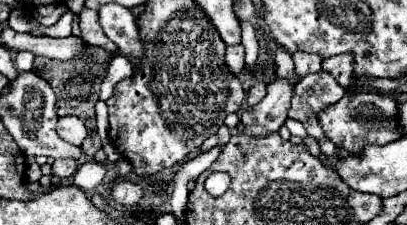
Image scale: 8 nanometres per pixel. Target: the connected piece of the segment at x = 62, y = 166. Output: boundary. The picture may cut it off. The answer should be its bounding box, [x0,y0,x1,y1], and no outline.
[53,158,79,178]

